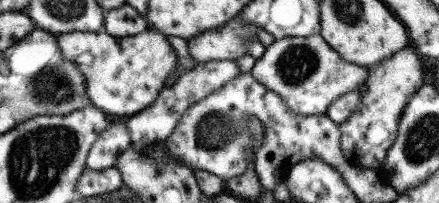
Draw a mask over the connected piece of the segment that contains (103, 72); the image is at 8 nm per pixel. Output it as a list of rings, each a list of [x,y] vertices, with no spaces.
[[[152,27],[128,37],[116,37],[105,31],[73,31],[59,33],[56,39],[63,57],[73,61],[83,73],[92,105],[113,116],[128,117],[146,110],[169,87],[167,78],[177,74],[177,81],[185,71],[181,70],[179,56],[167,37]]]

